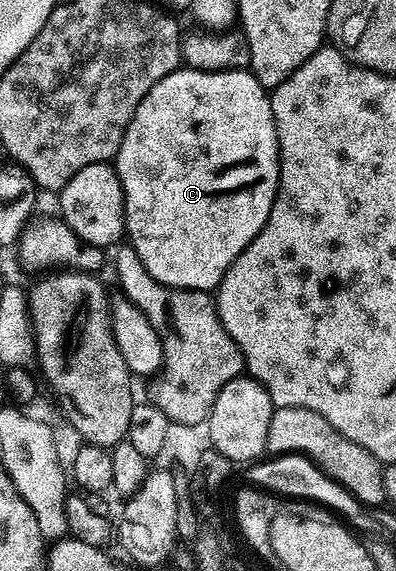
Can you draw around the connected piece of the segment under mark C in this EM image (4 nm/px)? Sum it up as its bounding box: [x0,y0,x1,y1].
[115,68,281,291]

